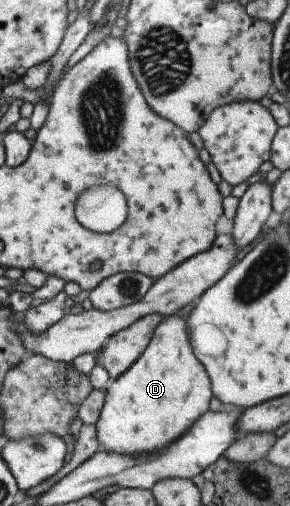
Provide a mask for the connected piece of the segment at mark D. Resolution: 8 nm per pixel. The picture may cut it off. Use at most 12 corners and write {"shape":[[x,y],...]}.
{"shape":[[178,312],[105,386],[102,450],[163,450],[212,392]]}

